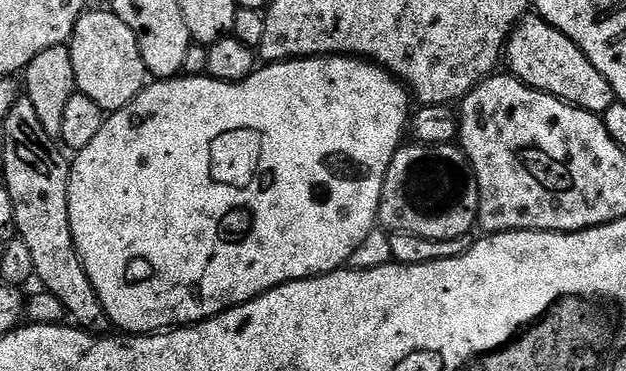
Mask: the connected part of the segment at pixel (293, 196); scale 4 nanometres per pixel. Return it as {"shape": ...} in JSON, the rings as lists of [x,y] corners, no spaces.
{"shape":[[[322,55],[315,59],[286,59],[283,63],[261,65],[254,70],[252,75],[248,75],[246,79],[238,83],[224,83],[205,75],[185,75],[184,77],[150,82],[126,107],[120,107],[119,110],[112,112],[106,118],[99,133],[95,133],[91,145],[76,152],[69,169],[69,212],[71,213],[71,233],[75,241],[75,249],[81,254],[81,264],[83,269],[87,269],[87,277],[91,277],[91,285],[95,285],[95,293],[99,293],[99,301],[103,301],[103,309],[109,314],[110,324],[122,332],[134,335],[160,333],[166,329],[176,329],[201,323],[205,319],[213,319],[221,312],[227,311],[231,307],[238,307],[240,303],[250,303],[252,299],[258,299],[263,293],[267,293],[284,283],[300,279],[313,279],[317,275],[329,275],[332,271],[342,270],[348,264],[351,253],[355,253],[355,249],[359,249],[359,245],[363,245],[367,233],[371,233],[378,226],[383,181],[395,153],[400,151],[403,146],[401,138],[407,135],[411,118],[409,103],[411,104],[411,96],[404,83],[400,83],[384,67],[379,67],[367,59],[358,59],[352,55]]]}

